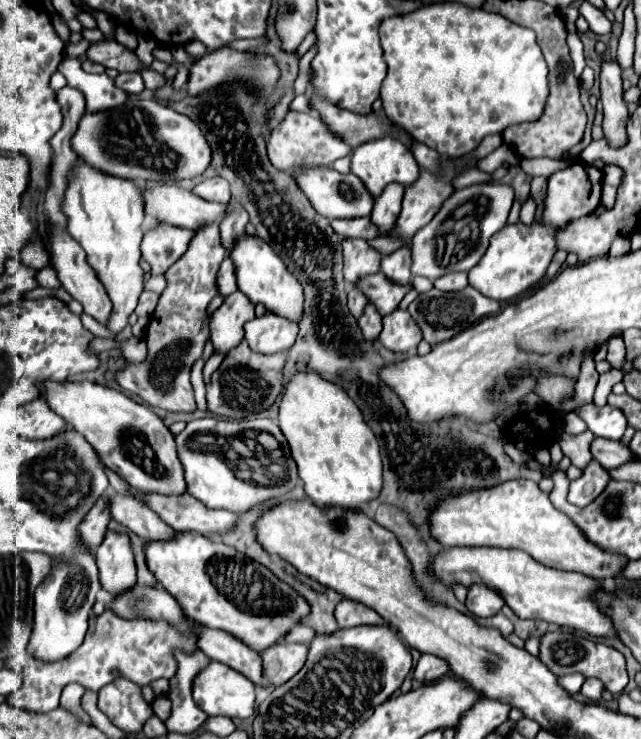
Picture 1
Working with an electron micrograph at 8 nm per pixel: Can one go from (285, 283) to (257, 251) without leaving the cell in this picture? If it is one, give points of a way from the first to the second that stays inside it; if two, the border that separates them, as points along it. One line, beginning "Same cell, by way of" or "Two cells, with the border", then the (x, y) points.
Same cell, by way of (283, 287)

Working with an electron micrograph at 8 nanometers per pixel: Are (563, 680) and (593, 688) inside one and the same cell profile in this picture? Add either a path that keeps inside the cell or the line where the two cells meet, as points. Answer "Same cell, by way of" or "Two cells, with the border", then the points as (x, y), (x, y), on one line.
Two cells, with the border (580, 693), (581, 688), (584, 686), (584, 683), (586, 682), (587, 678)

